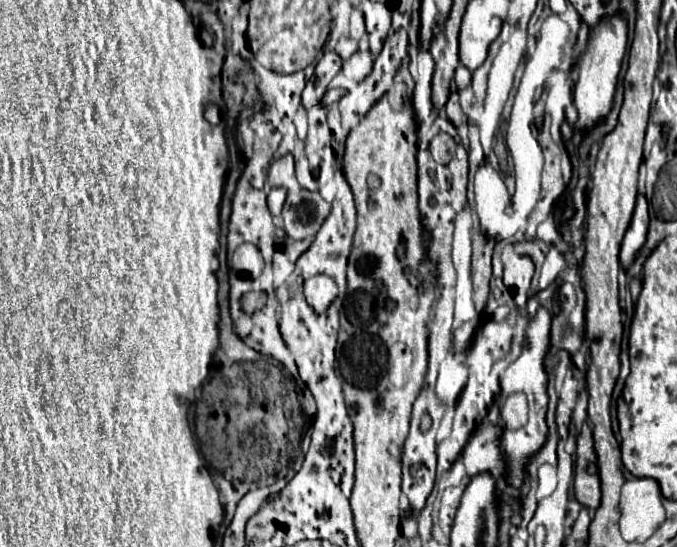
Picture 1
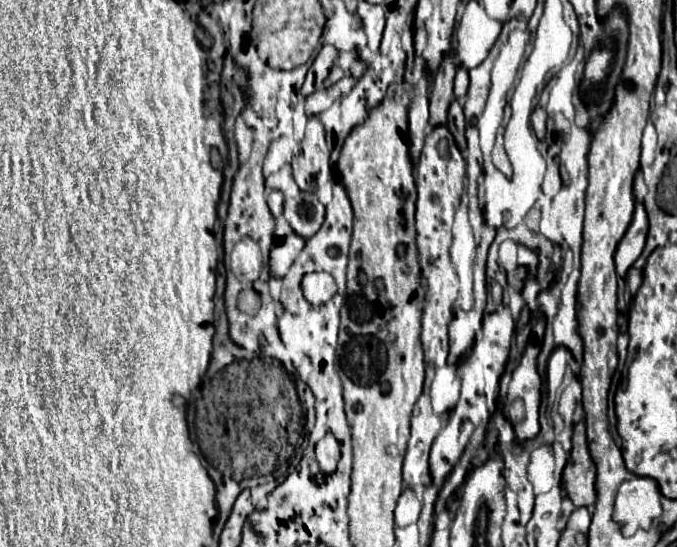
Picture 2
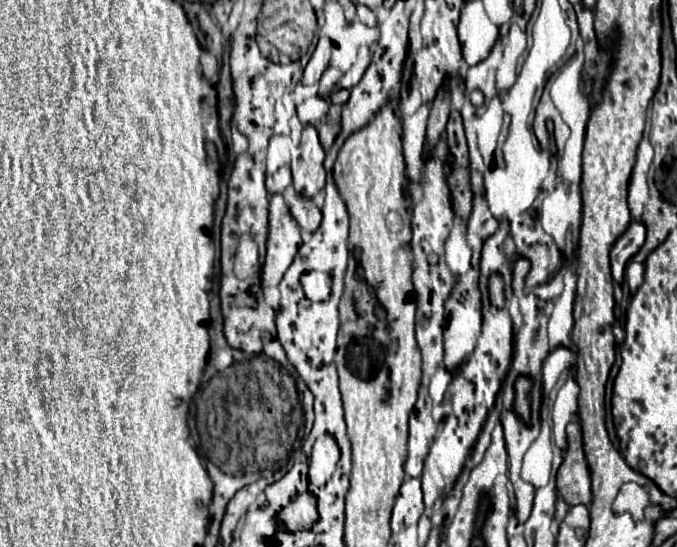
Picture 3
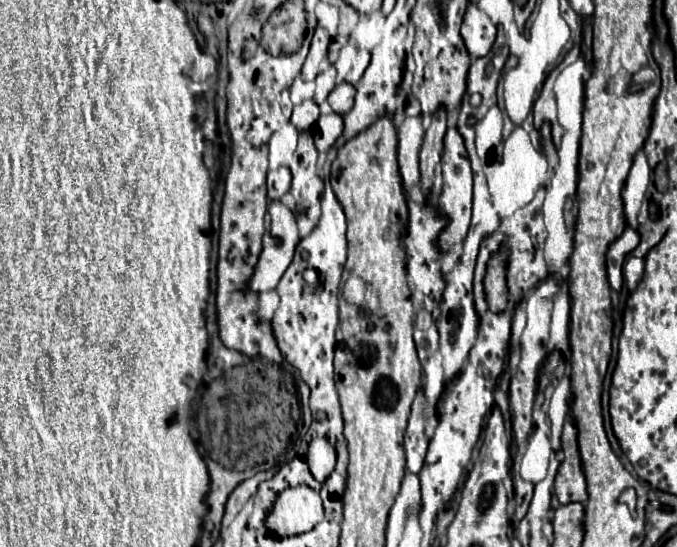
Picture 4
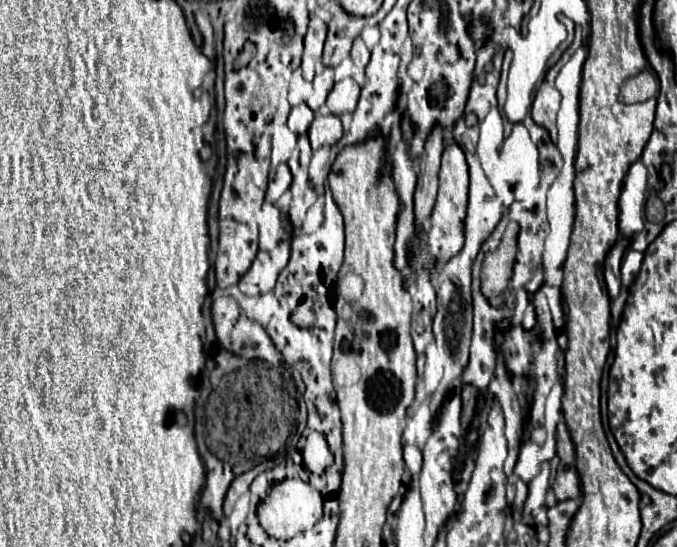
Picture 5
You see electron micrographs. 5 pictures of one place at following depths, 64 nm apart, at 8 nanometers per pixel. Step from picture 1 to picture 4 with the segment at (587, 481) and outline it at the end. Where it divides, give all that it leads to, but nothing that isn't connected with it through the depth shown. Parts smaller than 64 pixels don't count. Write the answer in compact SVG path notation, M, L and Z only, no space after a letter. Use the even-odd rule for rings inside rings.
M566 420L562 428L562 452L564 452L564 460L556 474L554 494L560 500L560 504L570 504L570 502L584 504L588 500L586 478L582 472L582 462L580 462L580 452L576 442L576 428L570 420Z

